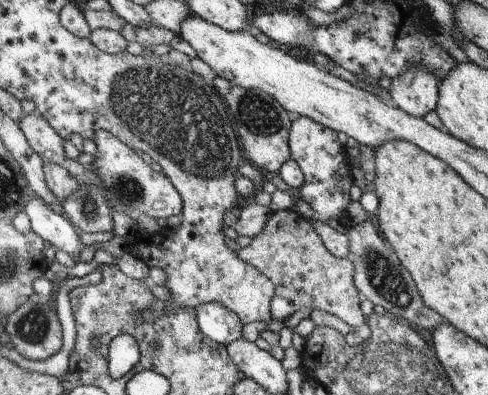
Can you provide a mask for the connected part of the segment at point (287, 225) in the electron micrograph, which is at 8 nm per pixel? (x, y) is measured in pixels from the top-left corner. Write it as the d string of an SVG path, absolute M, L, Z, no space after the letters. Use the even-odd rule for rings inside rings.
M292 209L272 212L262 232L253 237L250 246L237 253L241 260L255 266L263 276L267 276L274 283L272 318L286 321L296 310L309 306L325 310L344 320L350 326L350 332L346 335L348 344L359 345L370 338L371 328L360 309L362 296L353 281L354 265L348 256L334 256L324 246L311 220L305 219Z

